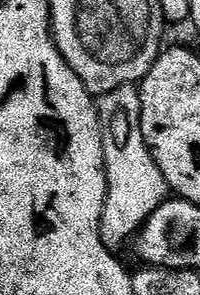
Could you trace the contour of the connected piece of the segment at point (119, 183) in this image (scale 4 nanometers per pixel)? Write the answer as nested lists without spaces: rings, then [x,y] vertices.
[[[126,84],[123,88],[118,88],[112,92],[106,92],[98,101],[99,121],[103,123],[103,149],[105,150],[105,170],[107,171],[107,201],[105,202],[105,210],[101,218],[101,238],[105,242],[105,246],[110,252],[118,253],[119,248],[123,248],[127,244],[127,240],[134,241],[140,235],[141,229],[146,225],[151,216],[168,199],[169,189],[167,187],[167,179],[165,174],[161,174],[161,170],[157,166],[157,162],[153,158],[153,154],[149,150],[149,146],[145,142],[145,134],[141,134],[141,98],[139,97],[139,89],[134,84]]]

